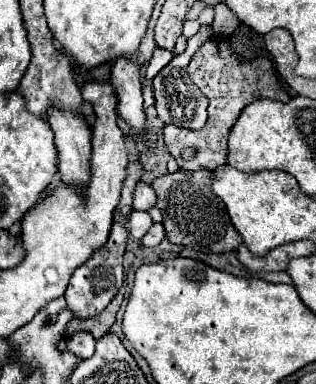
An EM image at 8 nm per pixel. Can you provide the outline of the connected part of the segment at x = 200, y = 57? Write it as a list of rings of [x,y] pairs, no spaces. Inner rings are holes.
[[[238,29],[226,39],[210,39],[206,41],[194,55],[188,65],[190,79],[196,81],[196,85],[204,91],[208,97],[208,121],[202,129],[182,129],[176,125],[166,125],[164,127],[164,141],[172,157],[178,161],[182,169],[188,171],[198,171],[198,169],[210,169],[214,171],[216,167],[226,163],[228,157],[228,135],[236,119],[240,117],[242,109],[260,99],[280,99],[280,101],[290,101],[290,95],[278,85],[278,75],[272,65],[270,53],[260,45],[254,47],[256,33],[250,29]],[[182,149],[194,149],[194,157],[184,161],[182,159]]]

